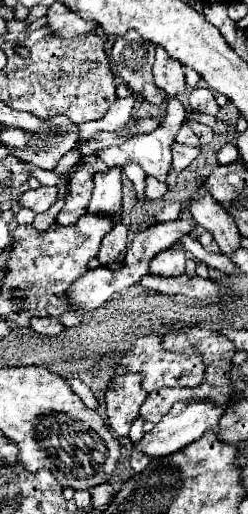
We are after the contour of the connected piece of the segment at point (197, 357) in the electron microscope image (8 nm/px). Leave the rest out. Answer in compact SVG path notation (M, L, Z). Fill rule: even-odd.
M162 334L140 336L132 348L118 360L114 366L114 376L122 374L140 374L142 390L154 392L164 386L198 386L204 378L204 358L202 352L168 352L162 348Z

